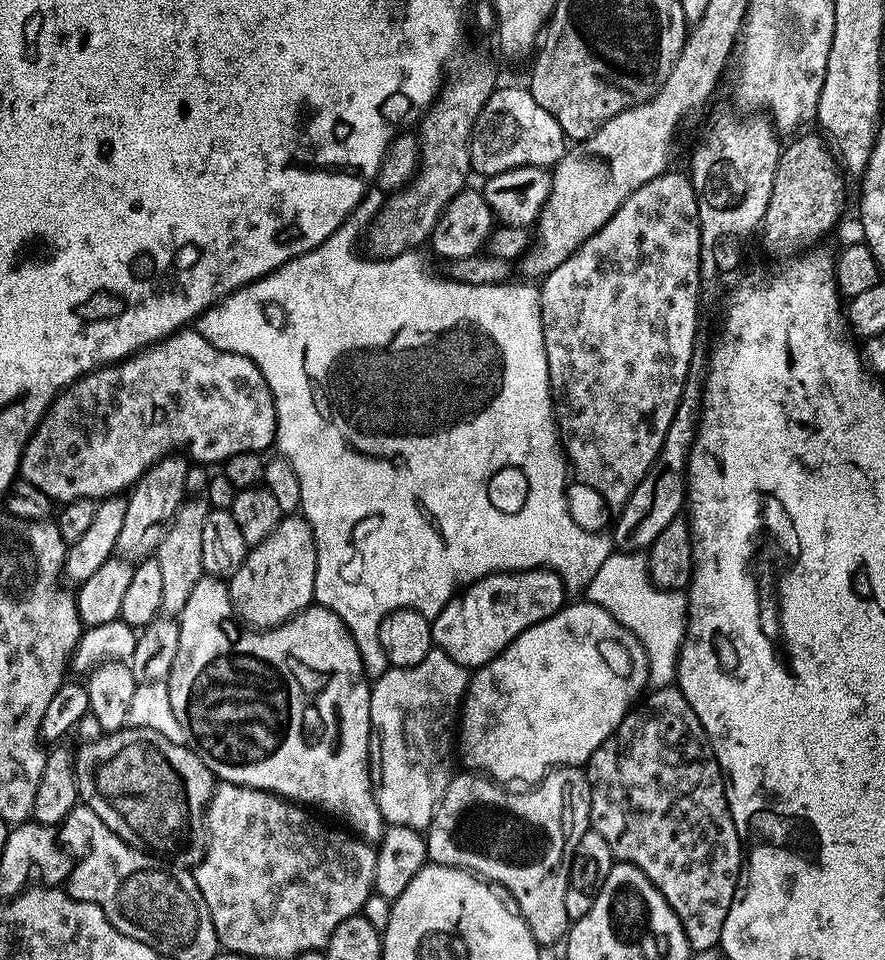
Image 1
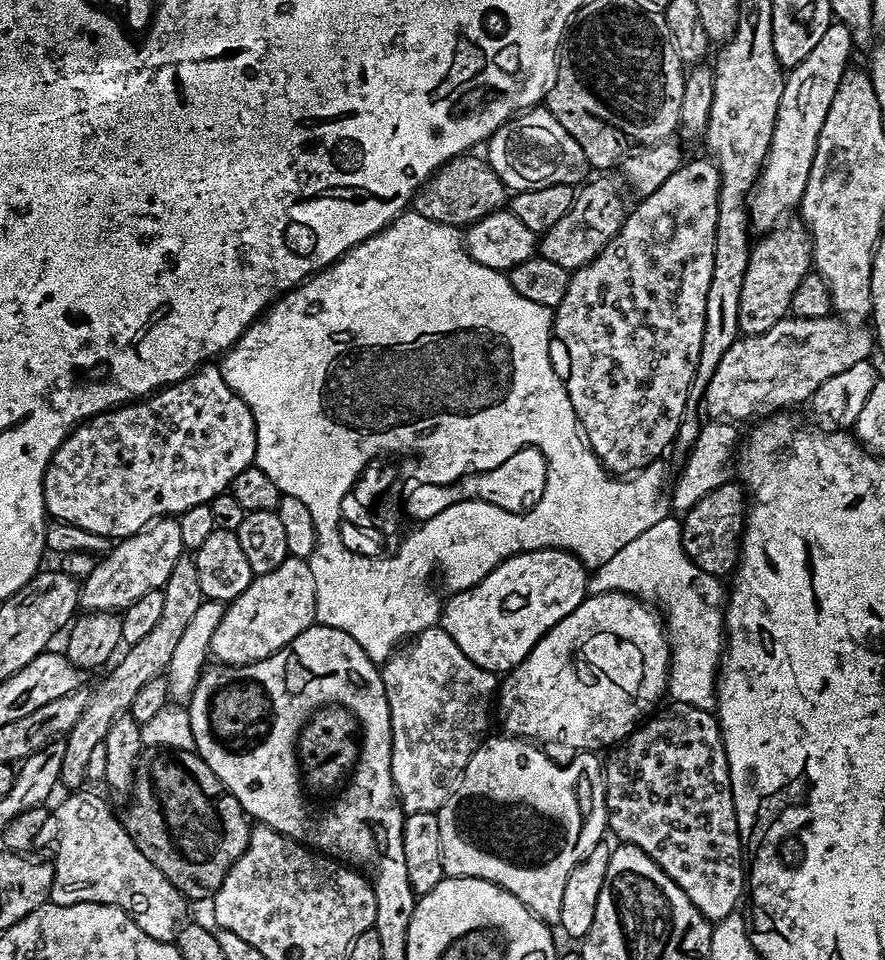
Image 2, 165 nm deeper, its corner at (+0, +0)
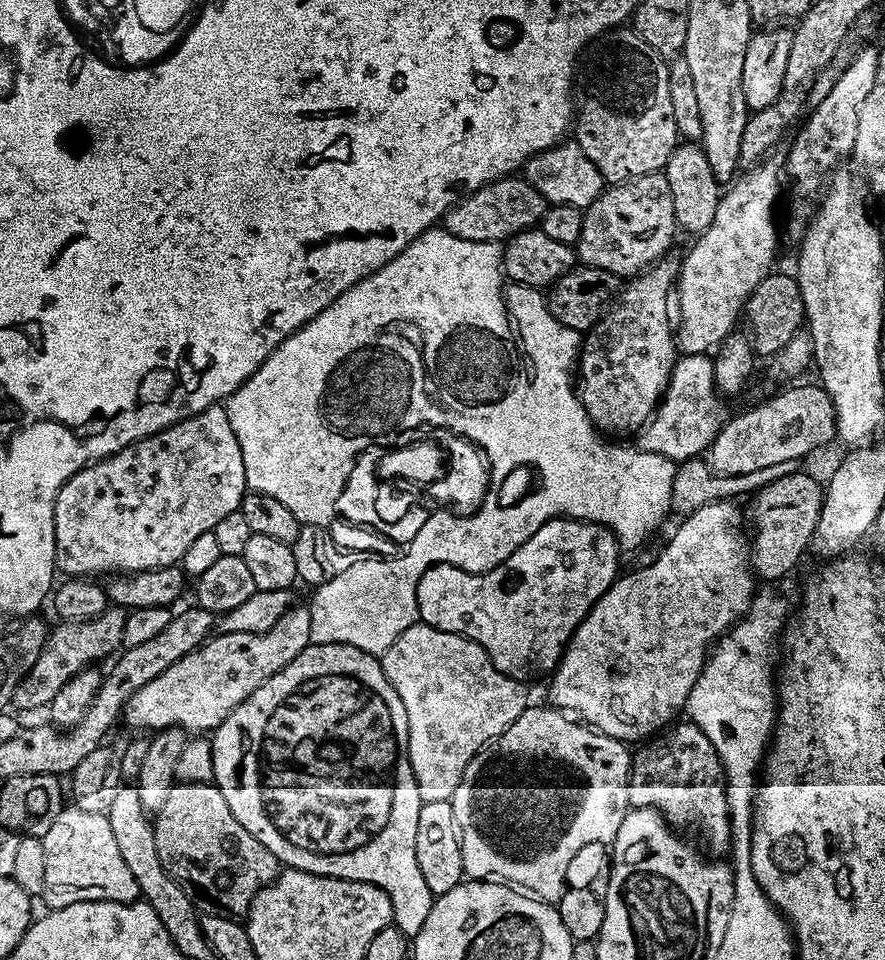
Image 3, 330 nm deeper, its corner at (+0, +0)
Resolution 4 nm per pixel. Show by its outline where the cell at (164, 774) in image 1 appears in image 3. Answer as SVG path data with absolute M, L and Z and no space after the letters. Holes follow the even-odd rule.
M212 782L199 784L173 783L170 794L166 794L166 802L162 802L160 811L155 813L152 830L154 846L158 846L158 858L178 883L184 885L184 892L195 906L197 913L205 916L247 917L248 908L254 897L268 887L282 871L280 861L246 830L234 818L230 806L226 806L226 798L222 798L219 788Z

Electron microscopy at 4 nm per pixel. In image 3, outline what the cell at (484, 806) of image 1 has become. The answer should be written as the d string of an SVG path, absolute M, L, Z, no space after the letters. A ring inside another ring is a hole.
M529 706L520 717L496 740L491 740L480 753L477 754L466 766L462 774L462 782L458 782L458 790L452 795L452 809L454 810L454 822L456 829L460 831L460 849L462 850L462 866L465 877L474 880L486 880L495 878L500 882L507 882L525 893L531 894L537 900L545 902L558 902L564 897L566 885L569 883L568 871L572 868L572 859L583 848L591 844L607 845L618 834L618 826L622 826L622 818L630 810L628 802L628 770L632 767L630 748L623 740L615 740L596 731L595 728L573 718L569 713L555 707L536 708Z

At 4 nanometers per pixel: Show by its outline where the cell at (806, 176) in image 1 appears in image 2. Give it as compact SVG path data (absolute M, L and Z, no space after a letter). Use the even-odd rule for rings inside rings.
M792 219L781 223L770 232L763 233L759 237L760 241L752 244L746 278L742 278L742 294L738 298L738 326L743 335L762 334L770 330L774 322L789 315L798 282L802 282L802 278L806 278L806 274L813 271L812 238L808 235L803 220Z

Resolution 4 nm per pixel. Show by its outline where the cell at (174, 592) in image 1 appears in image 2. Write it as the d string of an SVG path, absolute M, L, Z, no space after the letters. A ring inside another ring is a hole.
M185 554L180 557L178 566L174 566L174 570L170 570L170 578L166 578L162 591L164 593L162 614L158 617L154 630L150 630L150 634L146 634L146 638L142 638L142 642L131 645L127 649L128 653L120 661L117 659L107 669L107 671L109 670L108 677L96 689L94 687L91 689L86 708L82 710L82 714L78 714L78 722L74 722L68 735L63 737L64 753L62 754L59 783L63 787L68 787L68 790L79 789L83 785L80 783L85 783L93 747L104 742L110 726L114 726L118 717L129 711L131 703L134 702L140 689L161 674L167 673L170 657L174 654L174 649L178 647L178 638L182 638L182 633L186 630L190 618L194 618L198 606L204 604L202 586L198 586L196 562L191 555Z

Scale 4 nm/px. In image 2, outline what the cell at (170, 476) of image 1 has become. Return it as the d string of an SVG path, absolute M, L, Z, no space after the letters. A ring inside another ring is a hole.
M179 519L153 520L138 534L113 543L111 552L96 560L94 570L90 570L88 577L79 585L79 607L85 613L123 613L124 609L136 602L142 594L163 589L166 578L170 578L170 570L178 566L180 557L185 555L185 552Z

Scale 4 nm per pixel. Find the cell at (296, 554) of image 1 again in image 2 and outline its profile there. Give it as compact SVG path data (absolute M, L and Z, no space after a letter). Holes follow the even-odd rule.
M287 556L275 570L270 570L270 574L253 576L250 586L230 601L222 614L222 622L218 622L218 630L214 630L208 650L224 666L253 664L286 648L302 630L315 623L316 595L311 563L297 556Z

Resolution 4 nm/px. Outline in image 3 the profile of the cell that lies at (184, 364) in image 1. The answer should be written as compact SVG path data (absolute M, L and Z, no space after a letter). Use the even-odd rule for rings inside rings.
M204 406L197 416L189 420L180 420L161 427L159 432L154 432L142 440L135 440L133 444L127 444L121 452L112 456L105 456L103 460L84 465L75 472L68 481L58 490L52 521L56 523L56 566L61 573L72 578L92 578L95 572L108 572L107 574L131 574L133 572L145 572L151 568L170 568L179 565L184 559L186 549L198 534L211 532L226 514L234 514L240 511L240 503L246 489L250 484L250 477L244 470L244 455L238 446L238 438L234 438L234 430L230 426L227 407Z

